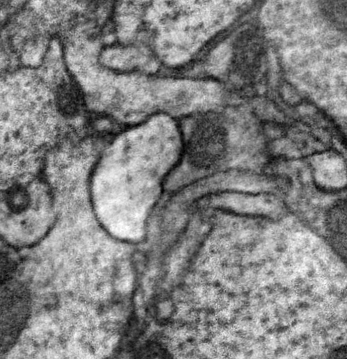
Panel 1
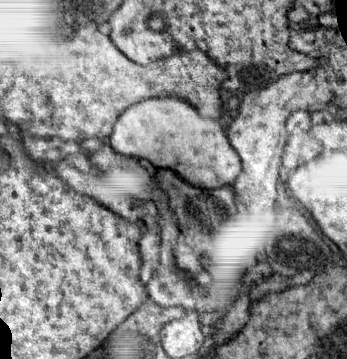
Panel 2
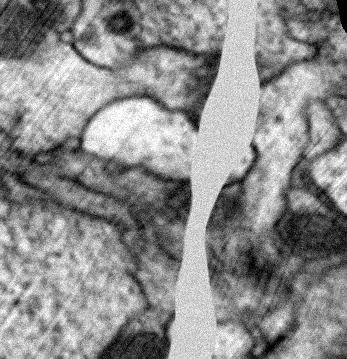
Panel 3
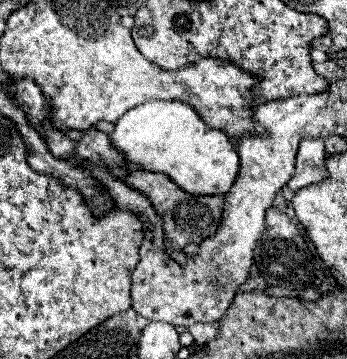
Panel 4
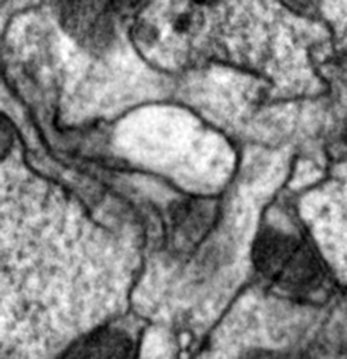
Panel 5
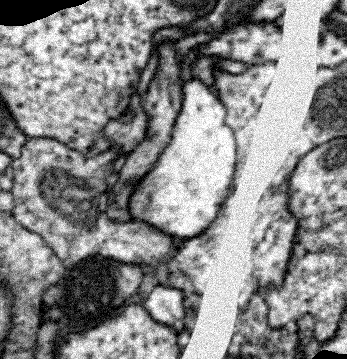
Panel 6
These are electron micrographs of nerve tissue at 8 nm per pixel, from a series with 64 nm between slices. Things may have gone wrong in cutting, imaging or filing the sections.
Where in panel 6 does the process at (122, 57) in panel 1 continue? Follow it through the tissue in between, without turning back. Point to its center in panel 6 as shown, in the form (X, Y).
(167, 306)

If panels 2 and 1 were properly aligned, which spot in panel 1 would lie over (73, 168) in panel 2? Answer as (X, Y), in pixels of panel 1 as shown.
(163, 281)

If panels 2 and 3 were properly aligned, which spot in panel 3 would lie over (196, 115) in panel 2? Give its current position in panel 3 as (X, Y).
(163, 107)

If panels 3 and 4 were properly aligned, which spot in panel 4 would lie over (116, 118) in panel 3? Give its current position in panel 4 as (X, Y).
(155, 116)

